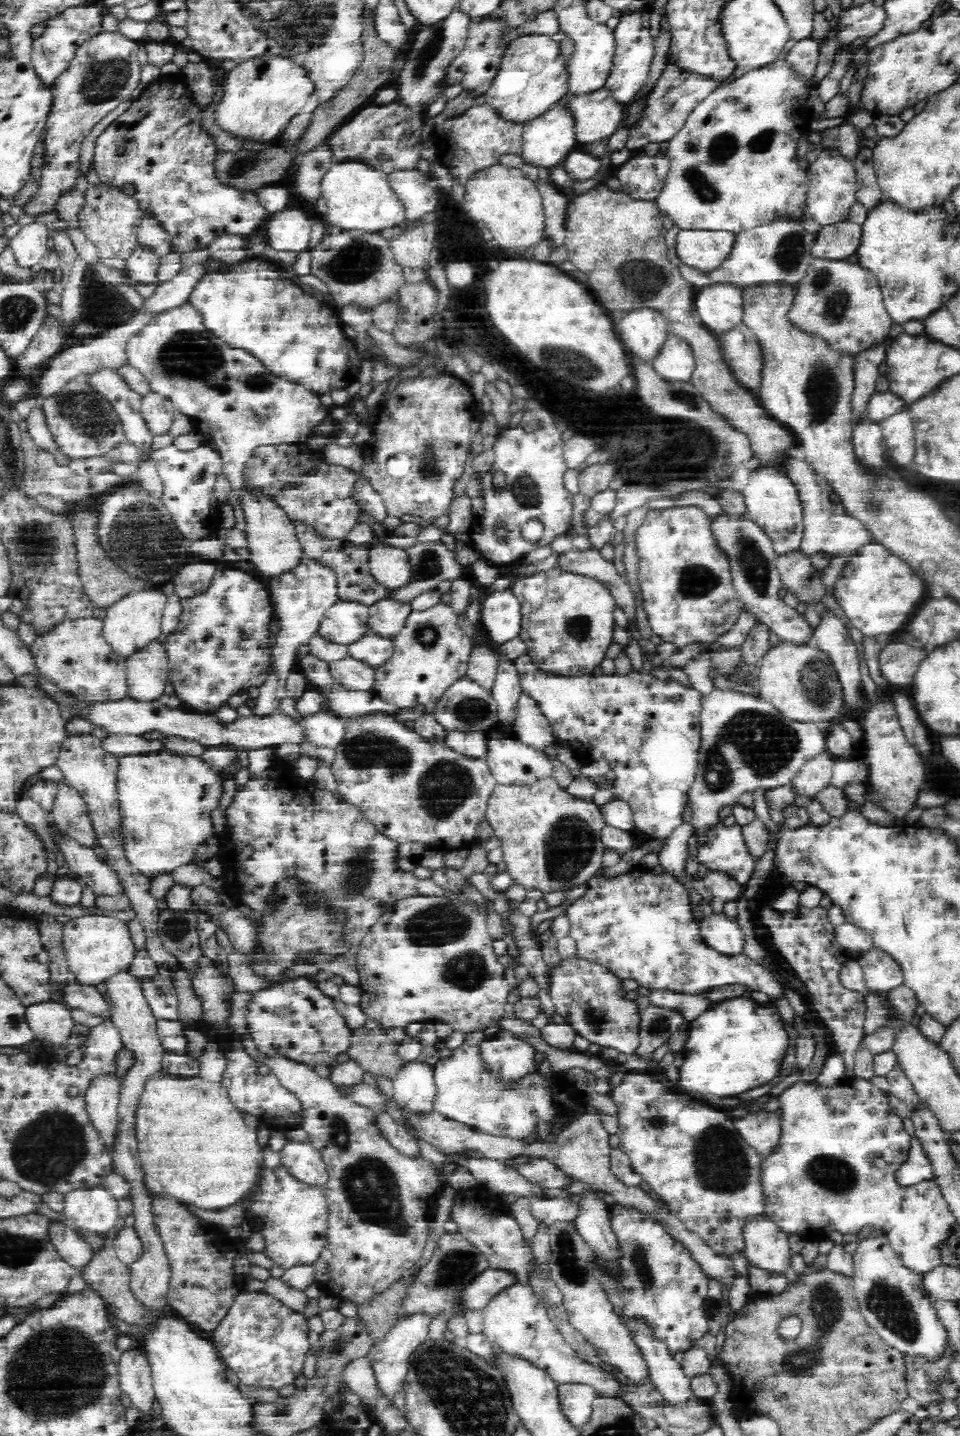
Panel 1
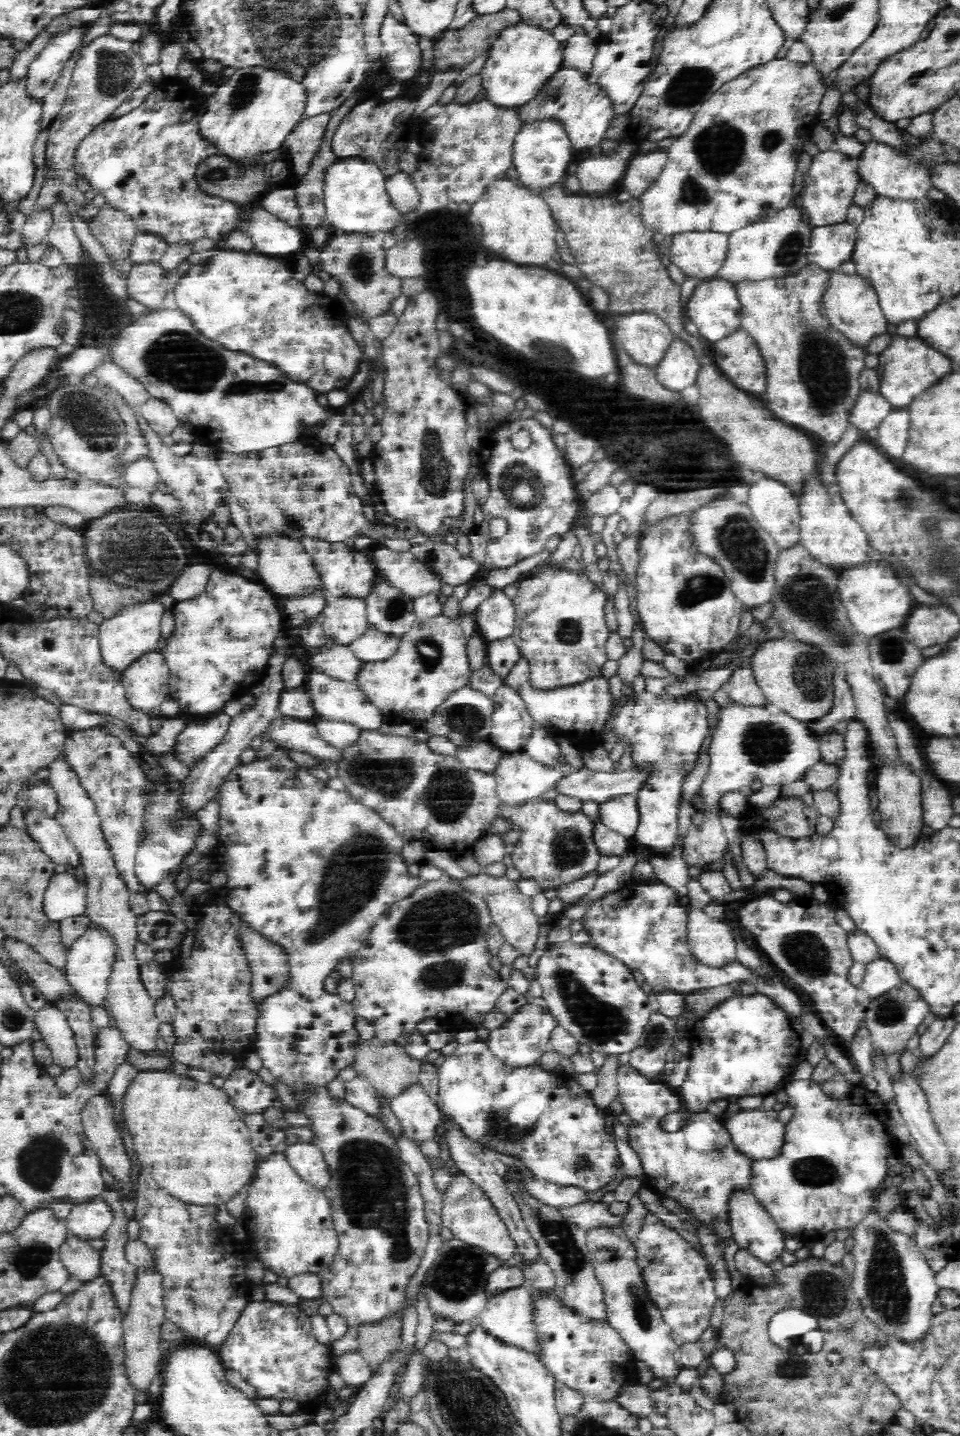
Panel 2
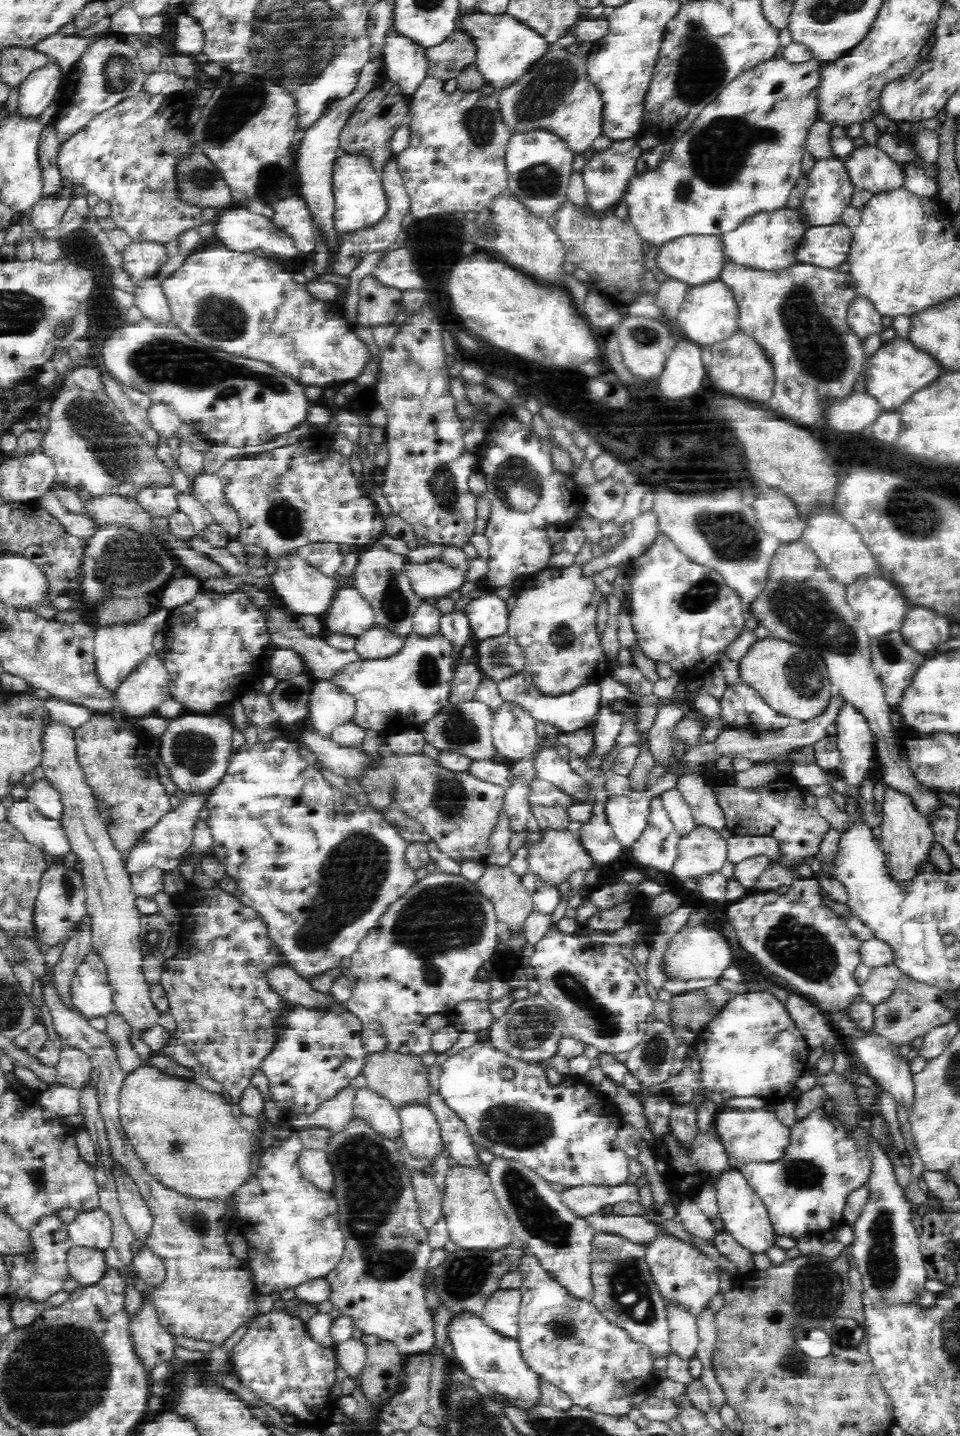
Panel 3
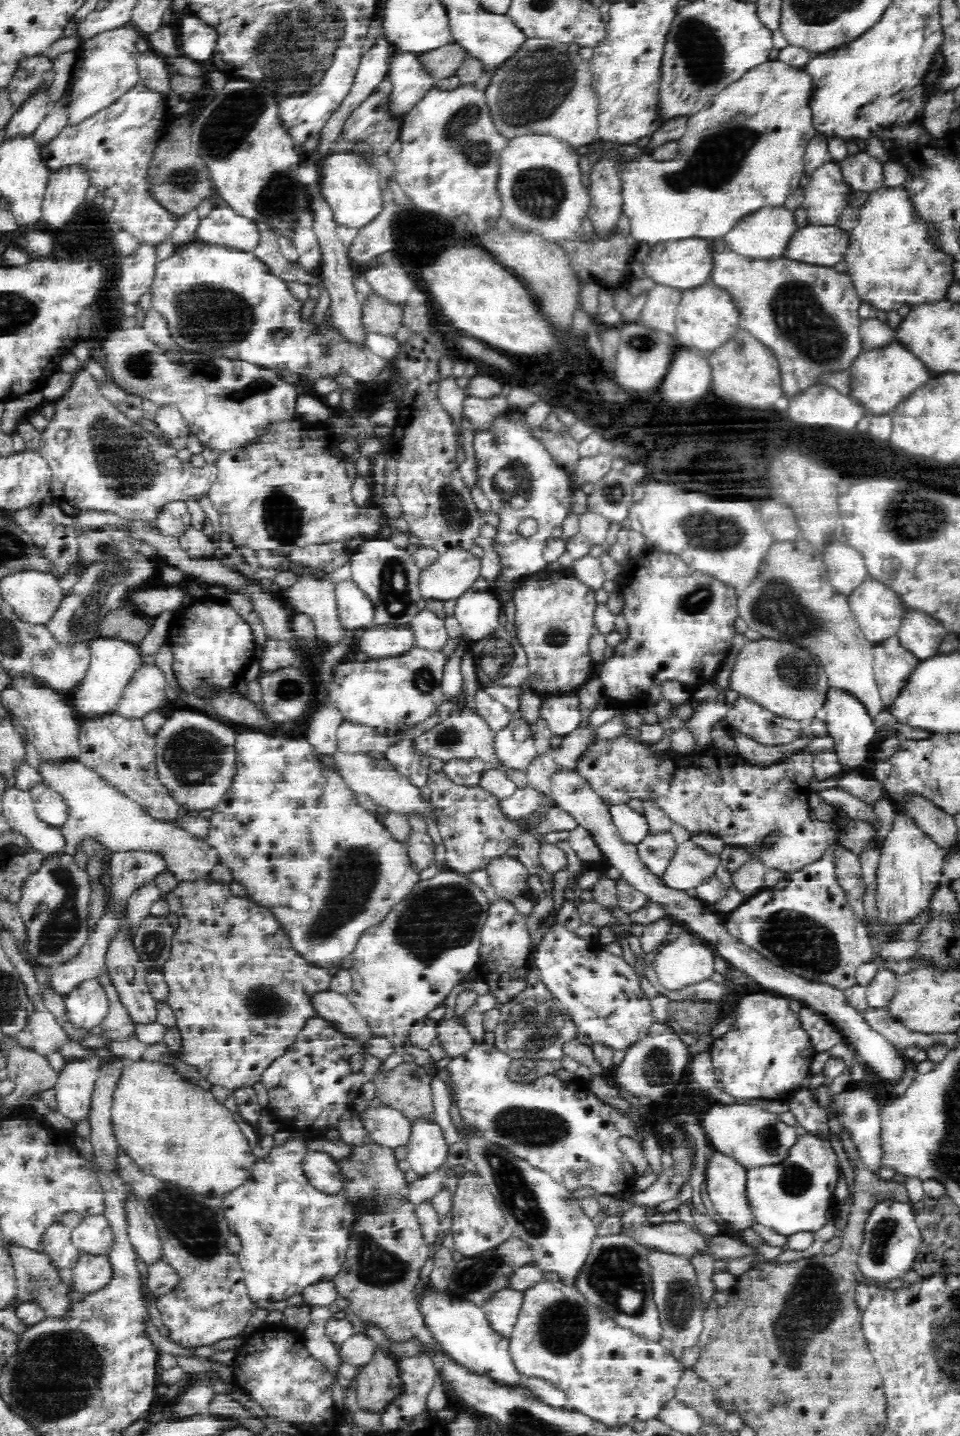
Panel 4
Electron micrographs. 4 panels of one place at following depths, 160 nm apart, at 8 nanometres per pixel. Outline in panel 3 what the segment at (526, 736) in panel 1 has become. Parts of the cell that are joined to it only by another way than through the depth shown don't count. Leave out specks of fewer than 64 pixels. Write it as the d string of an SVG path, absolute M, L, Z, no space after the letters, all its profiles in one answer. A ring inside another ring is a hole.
M542 745L535 749L533 752L533 765L538 779L545 780L546 782L557 786L557 788L563 790L565 794L572 794L580 803L590 801L588 795L584 793L584 790L586 790L586 777L576 774L570 765L570 761L565 762L562 760L560 754L556 751L556 746L546 747L546 745Z

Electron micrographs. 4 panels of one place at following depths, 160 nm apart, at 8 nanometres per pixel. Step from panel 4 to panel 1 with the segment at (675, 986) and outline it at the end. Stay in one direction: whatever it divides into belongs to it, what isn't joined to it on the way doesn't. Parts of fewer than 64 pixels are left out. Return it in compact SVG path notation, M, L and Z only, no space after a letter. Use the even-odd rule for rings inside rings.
M712 913L700 920L700 933L704 943L724 955L734 956L744 950L744 932L738 921L730 919L724 913Z

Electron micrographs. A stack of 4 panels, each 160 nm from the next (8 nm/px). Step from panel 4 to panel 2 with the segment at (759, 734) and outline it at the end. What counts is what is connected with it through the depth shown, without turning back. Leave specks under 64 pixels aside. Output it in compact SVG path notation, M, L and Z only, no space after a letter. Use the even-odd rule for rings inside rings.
M752 658L739 662L731 675L722 682L722 686L715 690L713 697L719 707L730 701L743 705L768 705L757 685L752 662Z

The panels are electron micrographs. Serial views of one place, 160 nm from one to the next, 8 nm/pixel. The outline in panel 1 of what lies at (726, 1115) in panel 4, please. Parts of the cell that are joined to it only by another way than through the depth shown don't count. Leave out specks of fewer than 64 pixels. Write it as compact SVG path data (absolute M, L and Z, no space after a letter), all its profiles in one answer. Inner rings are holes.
M774 1105L762 1112L766 1112L766 1114L750 1114L746 1118L734 1118L734 1125L746 1143L756 1149L760 1156L767 1157L774 1152L775 1146L778 1146L781 1138L781 1125L780 1119L774 1113Z

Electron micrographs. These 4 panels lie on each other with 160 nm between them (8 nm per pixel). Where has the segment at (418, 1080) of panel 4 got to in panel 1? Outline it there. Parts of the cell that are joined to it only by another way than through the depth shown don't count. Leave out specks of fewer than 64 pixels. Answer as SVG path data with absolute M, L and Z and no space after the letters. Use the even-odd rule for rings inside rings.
M362 1026L362 1028L354 1028L352 1030L350 1048L348 1048L346 1053L350 1056L351 1060L360 1064L364 1072L368 1072L374 1077L386 1076L386 1078L390 1078L391 1080L396 1072L406 1064L397 1058L396 1048L398 1048L398 1044L390 1040L386 1036L386 1032L381 1028L368 1029Z

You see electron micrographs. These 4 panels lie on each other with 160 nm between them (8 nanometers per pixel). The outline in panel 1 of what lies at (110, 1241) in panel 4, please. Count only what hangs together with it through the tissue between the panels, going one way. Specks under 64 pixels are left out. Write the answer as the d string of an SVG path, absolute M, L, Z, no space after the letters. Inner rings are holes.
M103 1185L70 1189L63 1194L64 1216L77 1230L105 1237L120 1216L118 1200Z

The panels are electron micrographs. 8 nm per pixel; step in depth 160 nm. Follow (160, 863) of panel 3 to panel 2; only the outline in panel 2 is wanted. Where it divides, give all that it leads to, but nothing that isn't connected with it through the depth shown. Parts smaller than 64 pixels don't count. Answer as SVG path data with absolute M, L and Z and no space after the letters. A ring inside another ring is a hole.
M282 648L282 650L276 650L270 656L265 674L260 680L263 693L258 698L255 698L254 704L250 709L242 710L240 714L231 718L227 733L222 737L222 740L214 748L211 748L210 752L198 757L189 769L189 776L184 780L186 781L186 786L184 786L185 794L183 795L184 805L186 805L188 813L197 812L217 797L222 781L232 772L234 767L242 763L240 757L238 757L242 754L242 750L267 727L269 722L274 720L274 717L280 715L278 710L280 694L286 689L284 677L282 677L282 668L284 668L286 660L289 660L290 655L291 651Z

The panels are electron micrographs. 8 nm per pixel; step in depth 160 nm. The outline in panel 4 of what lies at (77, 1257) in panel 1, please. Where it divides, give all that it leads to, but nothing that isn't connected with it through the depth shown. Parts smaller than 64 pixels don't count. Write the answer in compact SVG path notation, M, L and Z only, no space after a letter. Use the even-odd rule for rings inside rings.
M80 1253L73 1268L73 1289L89 1293L101 1289L111 1279L109 1258Z

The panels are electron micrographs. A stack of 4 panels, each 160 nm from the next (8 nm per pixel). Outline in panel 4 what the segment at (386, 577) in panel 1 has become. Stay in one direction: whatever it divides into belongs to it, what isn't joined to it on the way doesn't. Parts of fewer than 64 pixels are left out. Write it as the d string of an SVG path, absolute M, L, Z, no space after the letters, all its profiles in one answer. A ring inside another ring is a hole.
M450 550L439 554L430 567L420 572L418 589L426 600L458 599L480 578L480 558L470 551Z

